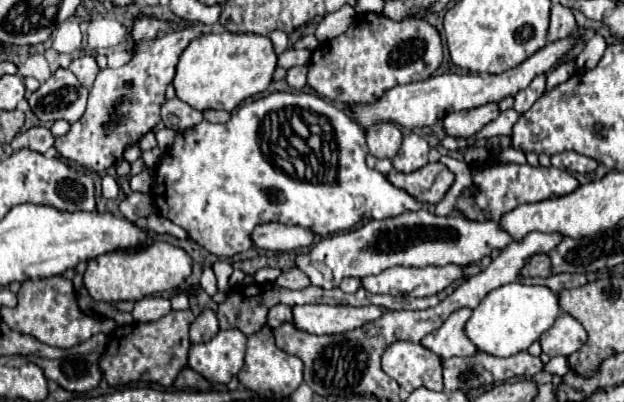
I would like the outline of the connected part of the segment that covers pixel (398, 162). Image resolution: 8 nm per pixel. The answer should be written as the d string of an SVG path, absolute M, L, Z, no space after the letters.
M416 133L406 135L400 151L396 153L396 157L392 161L394 169L402 171L402 173L412 173L412 171L424 167L426 163L428 163L428 143Z

